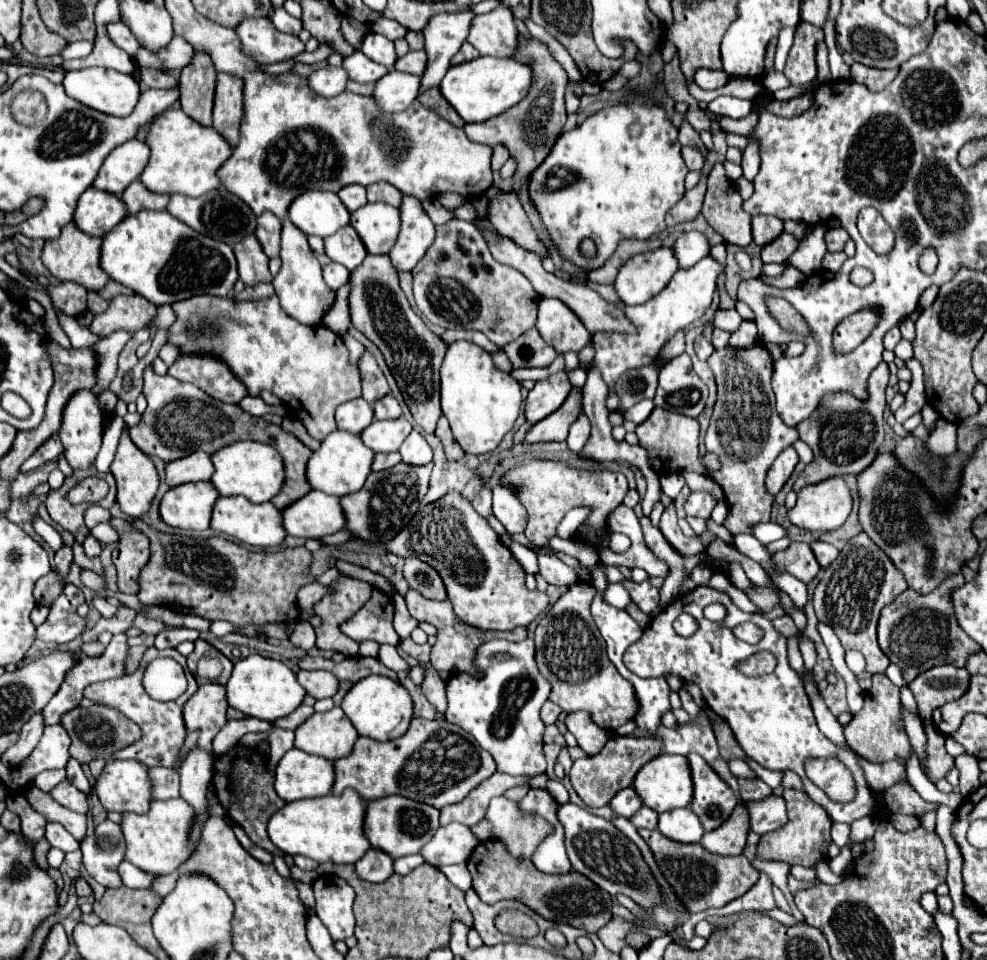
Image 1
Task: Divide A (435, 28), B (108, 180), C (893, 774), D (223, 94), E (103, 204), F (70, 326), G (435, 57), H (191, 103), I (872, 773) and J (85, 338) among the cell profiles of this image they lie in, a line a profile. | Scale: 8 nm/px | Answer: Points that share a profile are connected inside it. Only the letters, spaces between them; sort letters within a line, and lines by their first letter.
A G
B
C I
D
E
F J
H

